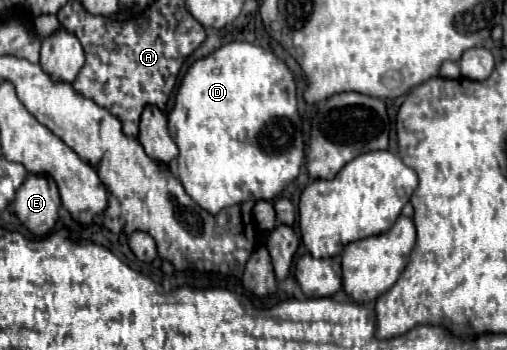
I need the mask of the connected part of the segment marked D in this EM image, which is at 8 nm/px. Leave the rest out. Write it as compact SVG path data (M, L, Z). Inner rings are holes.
M228 42L190 64L176 92L176 104L168 114L168 130L178 146L176 166L184 190L212 214L228 204L276 198L298 176L304 158L302 120L298 118L292 72L270 50L250 42Z

